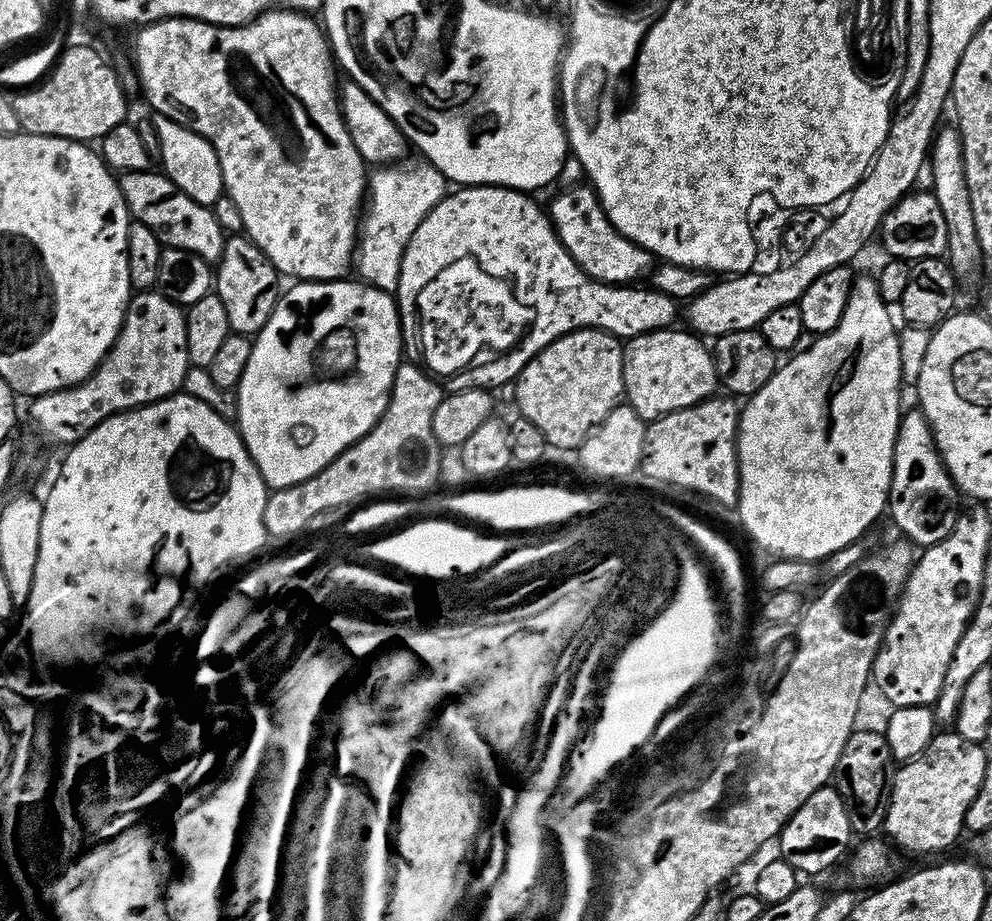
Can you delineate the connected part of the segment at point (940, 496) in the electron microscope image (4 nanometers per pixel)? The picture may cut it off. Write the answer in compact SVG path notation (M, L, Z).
M919 410L905 411L901 415L894 442L892 477L886 505L887 515L892 515L892 520L900 531L897 533L921 549L942 542L942 538L954 530L958 508L956 496L958 497L958 489L942 462L930 422Z

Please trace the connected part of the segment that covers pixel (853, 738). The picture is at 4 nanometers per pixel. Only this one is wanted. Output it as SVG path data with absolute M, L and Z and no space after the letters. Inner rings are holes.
M858 730L849 733L833 772L832 784L848 806L853 833L876 834L883 829L888 793L891 791L889 764L892 764L892 757L883 734Z

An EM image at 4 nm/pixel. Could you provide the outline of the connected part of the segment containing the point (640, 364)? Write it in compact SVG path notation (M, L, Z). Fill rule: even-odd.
M676 331L647 332L627 341L624 350L624 396L626 404L628 400L627 407L637 417L640 415L644 422L694 406L717 391L716 367L709 345L704 345L707 343L691 331Z

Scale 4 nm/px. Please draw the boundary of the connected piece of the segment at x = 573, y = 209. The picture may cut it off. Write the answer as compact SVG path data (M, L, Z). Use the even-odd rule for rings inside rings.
M591 187L568 188L560 192L552 200L552 205L547 205L546 211L552 221L552 227L556 230L556 236L563 242L564 248L574 258L574 262L586 275L593 280L599 280L601 284L615 284L617 286L628 286L639 276L647 277L654 264L652 253L645 248L640 248L632 240L628 240L610 222L608 213L600 205L600 197L596 195Z

